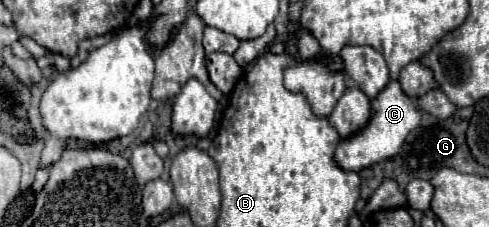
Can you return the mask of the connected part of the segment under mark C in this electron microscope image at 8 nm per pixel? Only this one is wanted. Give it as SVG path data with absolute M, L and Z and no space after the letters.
M390 81L374 99L372 99L372 117L358 133L340 141L336 149L336 163L348 171L360 171L364 167L376 165L380 161L394 159L404 145L404 139L414 131L422 121L422 111L412 97L408 97L398 81Z

